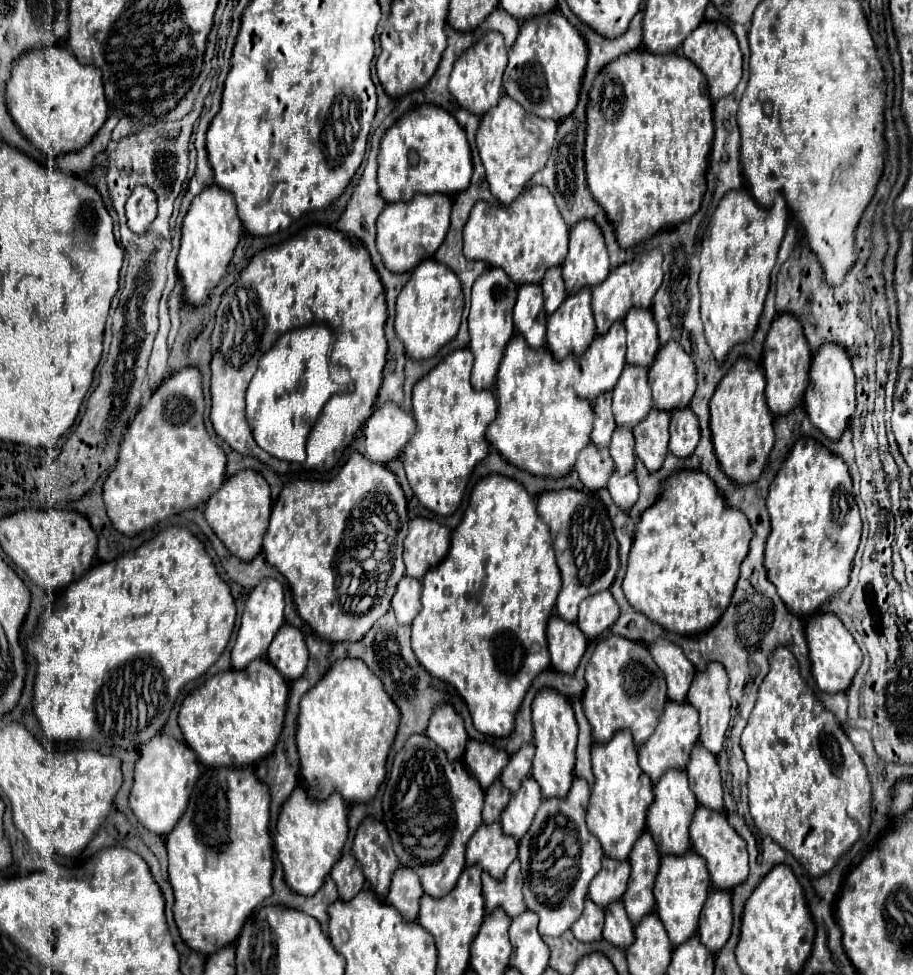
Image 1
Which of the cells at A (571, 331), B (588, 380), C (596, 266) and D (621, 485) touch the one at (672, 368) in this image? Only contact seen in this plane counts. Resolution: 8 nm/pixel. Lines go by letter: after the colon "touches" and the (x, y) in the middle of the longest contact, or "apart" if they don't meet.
A: apart
B: apart
C: apart
D: apart

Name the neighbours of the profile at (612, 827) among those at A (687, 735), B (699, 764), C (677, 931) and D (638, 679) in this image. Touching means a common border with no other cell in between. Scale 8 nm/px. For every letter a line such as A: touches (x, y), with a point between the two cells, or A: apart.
A: touches (641, 767)
B: apart
C: apart
D: touches (615, 732)

